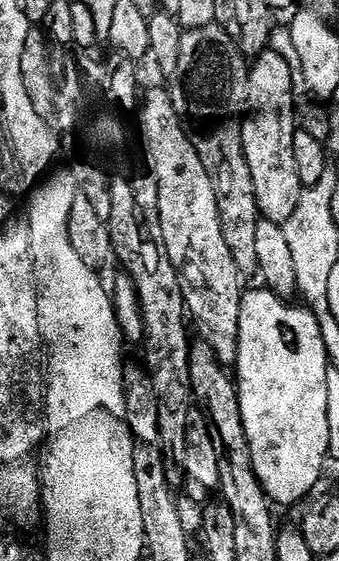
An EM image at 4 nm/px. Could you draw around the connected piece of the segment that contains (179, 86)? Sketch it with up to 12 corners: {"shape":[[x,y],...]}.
{"shape":[[215,23],[184,32],[174,109],[218,201],[236,270],[262,217],[242,141],[245,56]]}

